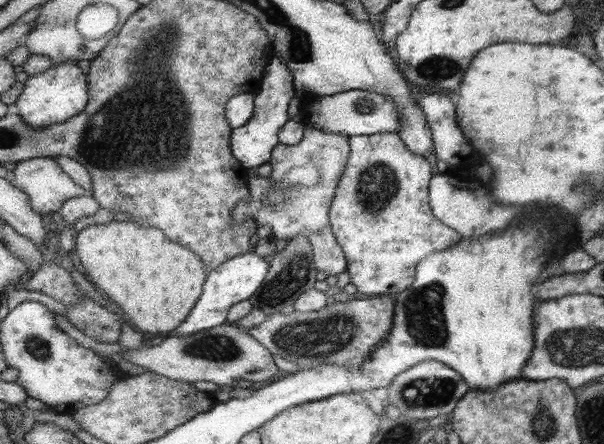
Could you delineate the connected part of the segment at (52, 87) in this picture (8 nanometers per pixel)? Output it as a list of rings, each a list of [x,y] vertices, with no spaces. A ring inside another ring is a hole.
[[[68,61],[55,64],[42,74],[30,76],[26,83],[26,90],[17,102],[17,106],[19,113],[32,127],[42,129],[68,122],[82,114],[91,102],[91,86],[88,74],[80,68],[78,62]]]

